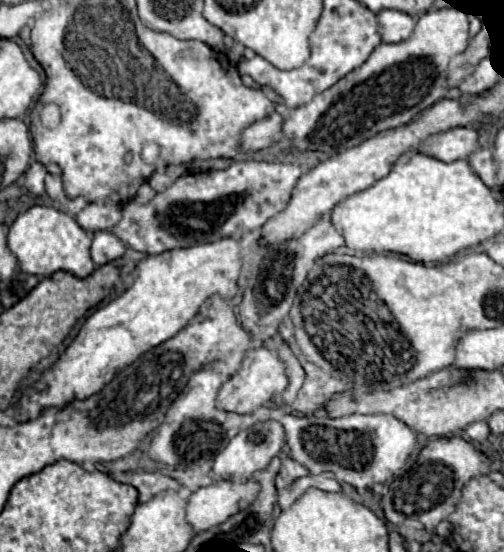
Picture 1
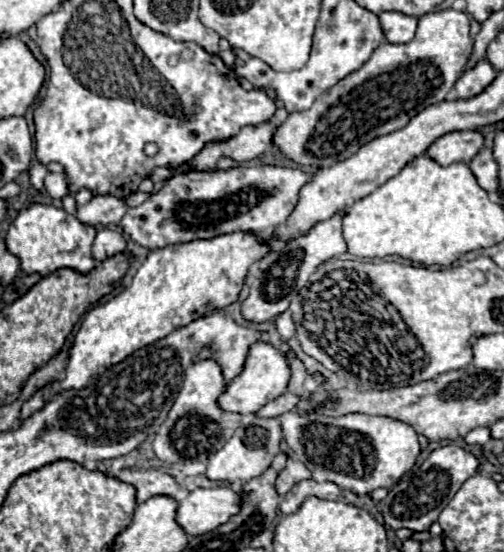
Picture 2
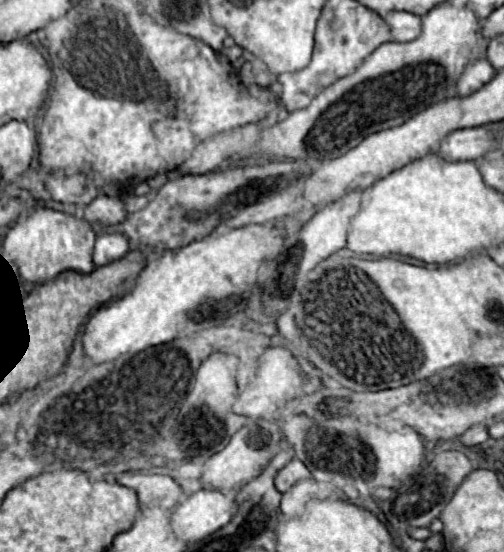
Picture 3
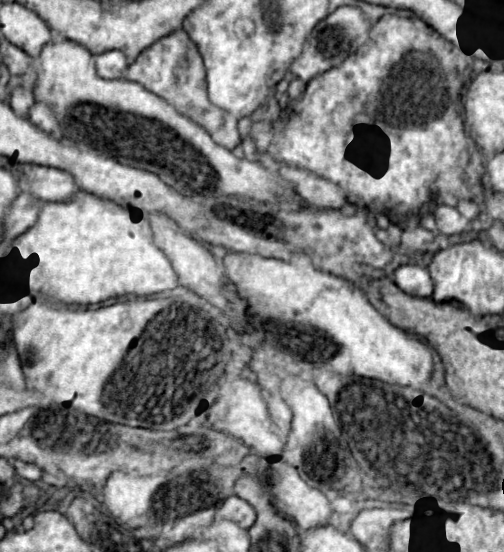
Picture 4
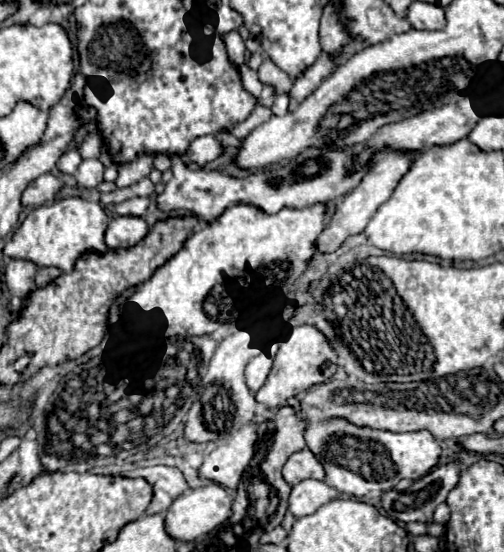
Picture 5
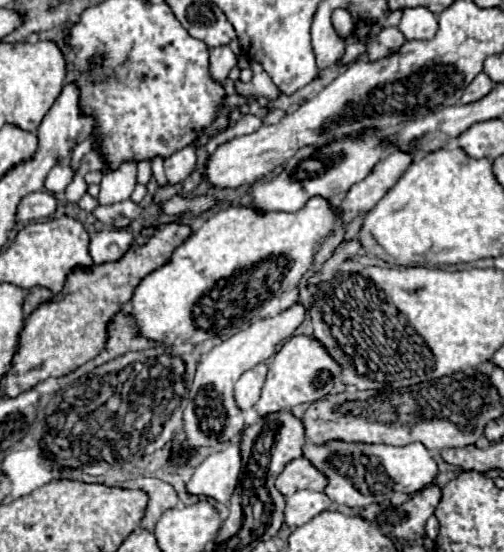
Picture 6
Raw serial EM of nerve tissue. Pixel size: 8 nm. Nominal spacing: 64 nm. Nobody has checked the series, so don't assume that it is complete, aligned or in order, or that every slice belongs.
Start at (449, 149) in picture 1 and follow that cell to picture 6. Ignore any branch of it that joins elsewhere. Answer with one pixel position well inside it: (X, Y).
(489, 139)

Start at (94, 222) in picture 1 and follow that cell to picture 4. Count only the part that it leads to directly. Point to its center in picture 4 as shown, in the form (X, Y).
(412, 238)

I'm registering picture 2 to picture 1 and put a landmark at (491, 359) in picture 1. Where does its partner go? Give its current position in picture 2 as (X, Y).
(500, 362)

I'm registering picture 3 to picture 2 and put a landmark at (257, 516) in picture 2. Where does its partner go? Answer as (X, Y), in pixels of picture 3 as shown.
(257, 514)

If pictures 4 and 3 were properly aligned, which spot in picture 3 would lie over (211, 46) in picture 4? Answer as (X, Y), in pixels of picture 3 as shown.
(307, 9)

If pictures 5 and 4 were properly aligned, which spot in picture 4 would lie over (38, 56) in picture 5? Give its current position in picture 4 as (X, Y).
(496, 104)

